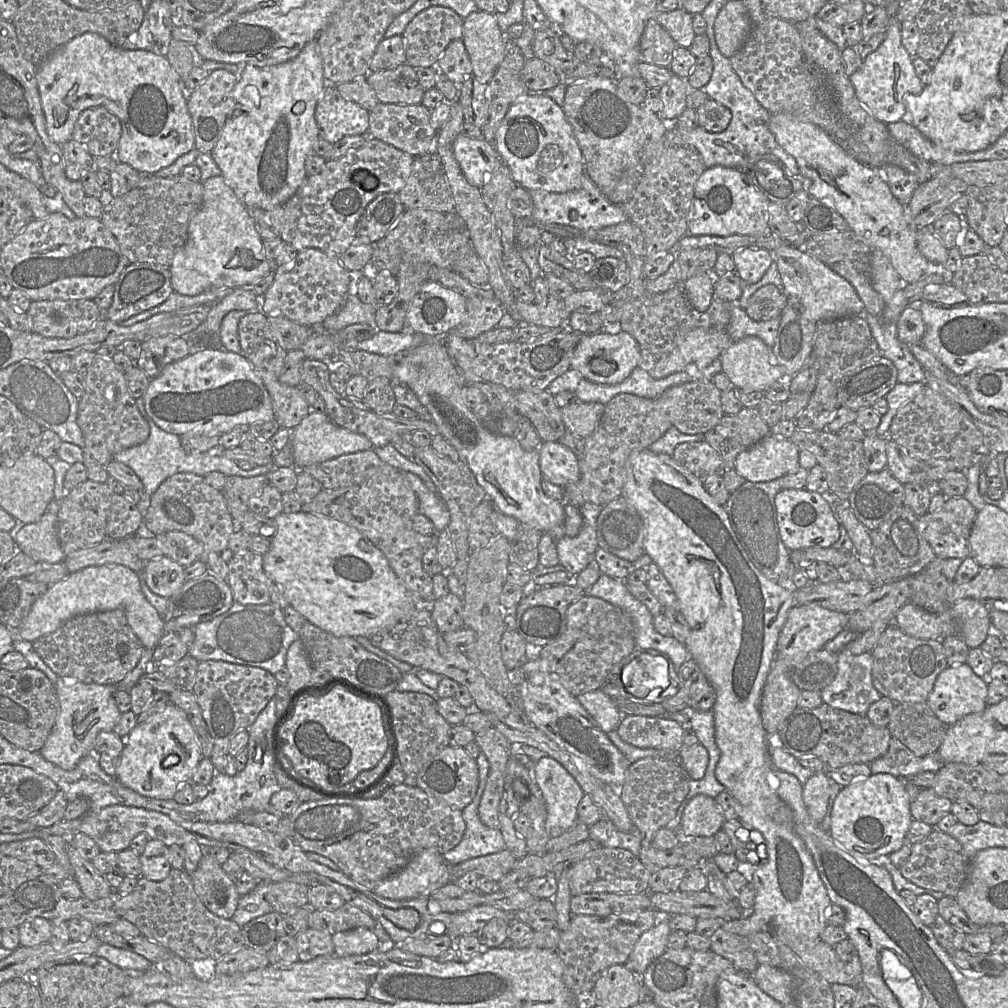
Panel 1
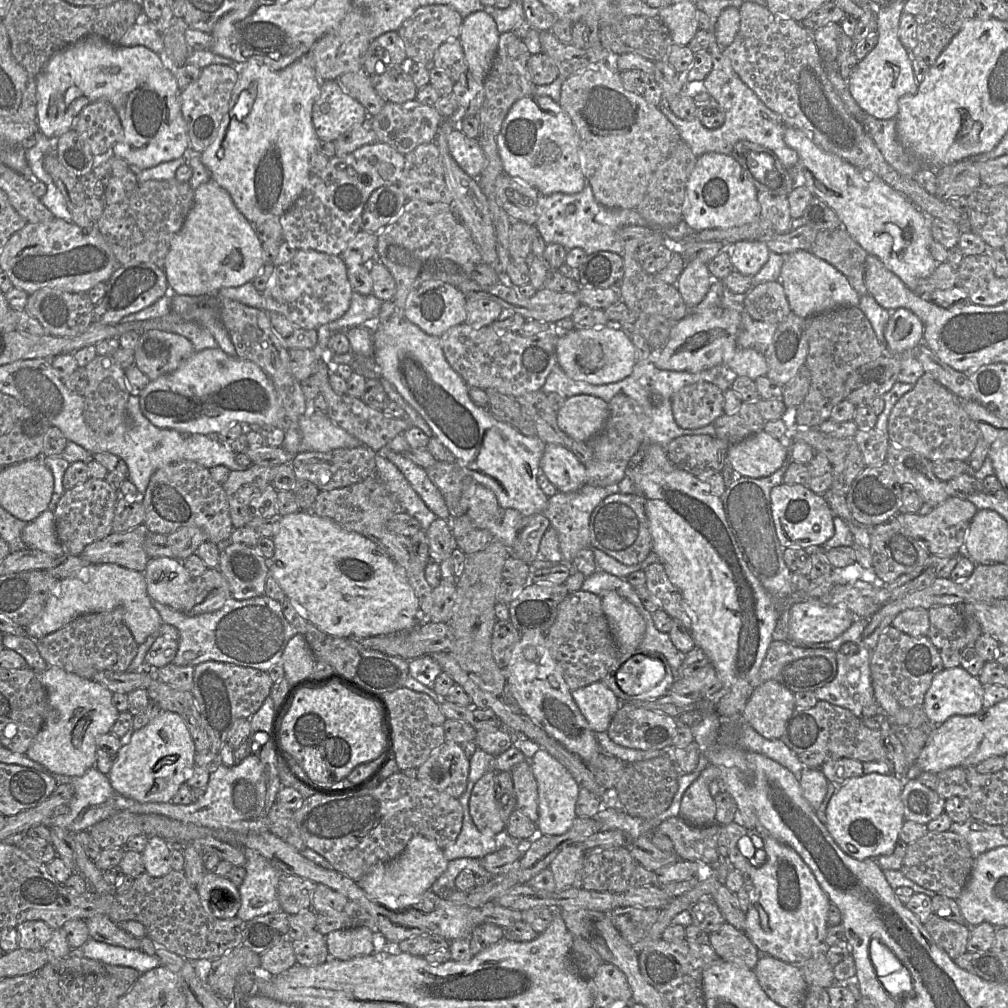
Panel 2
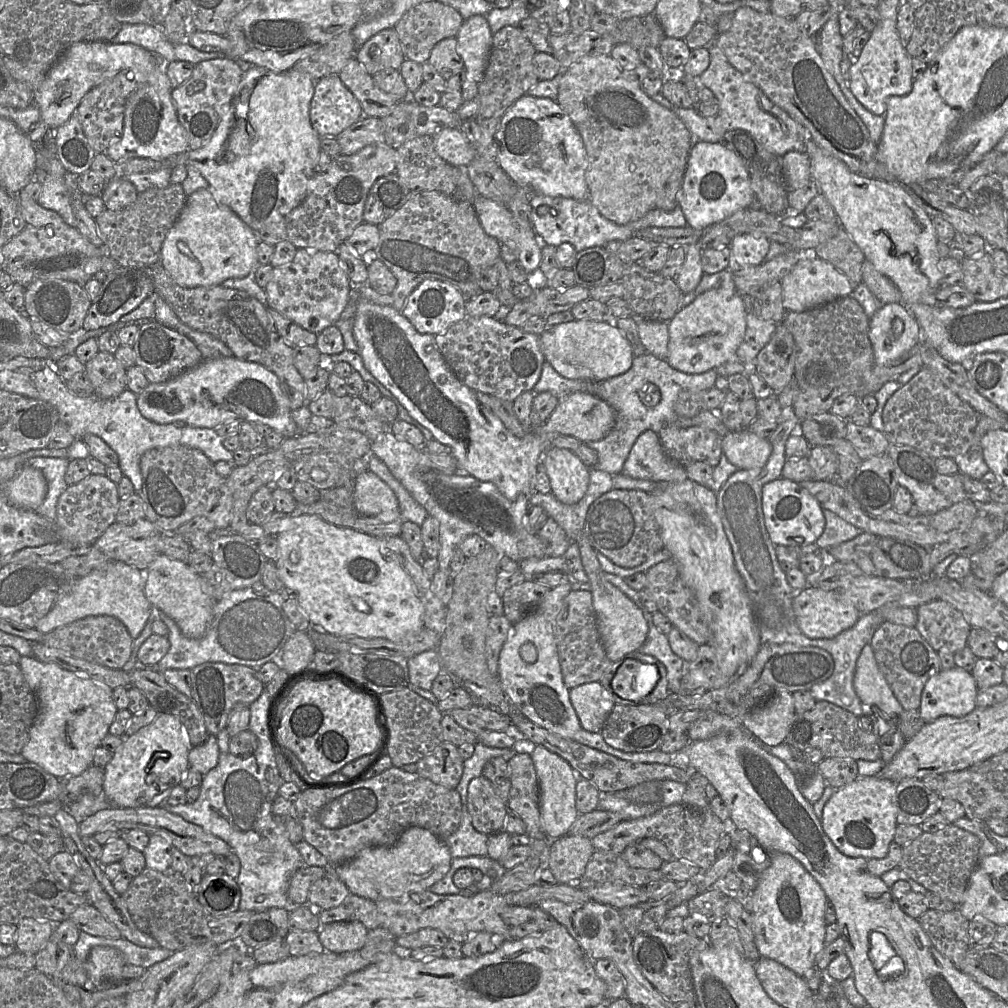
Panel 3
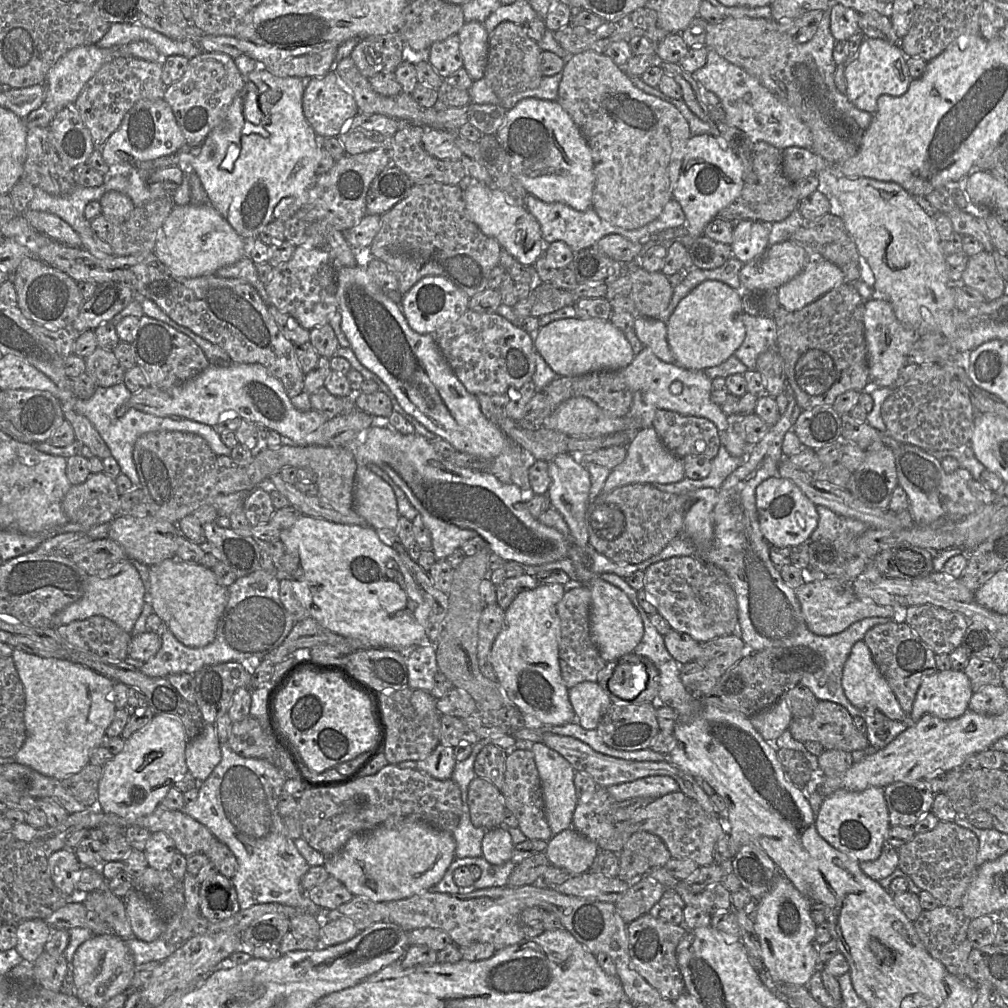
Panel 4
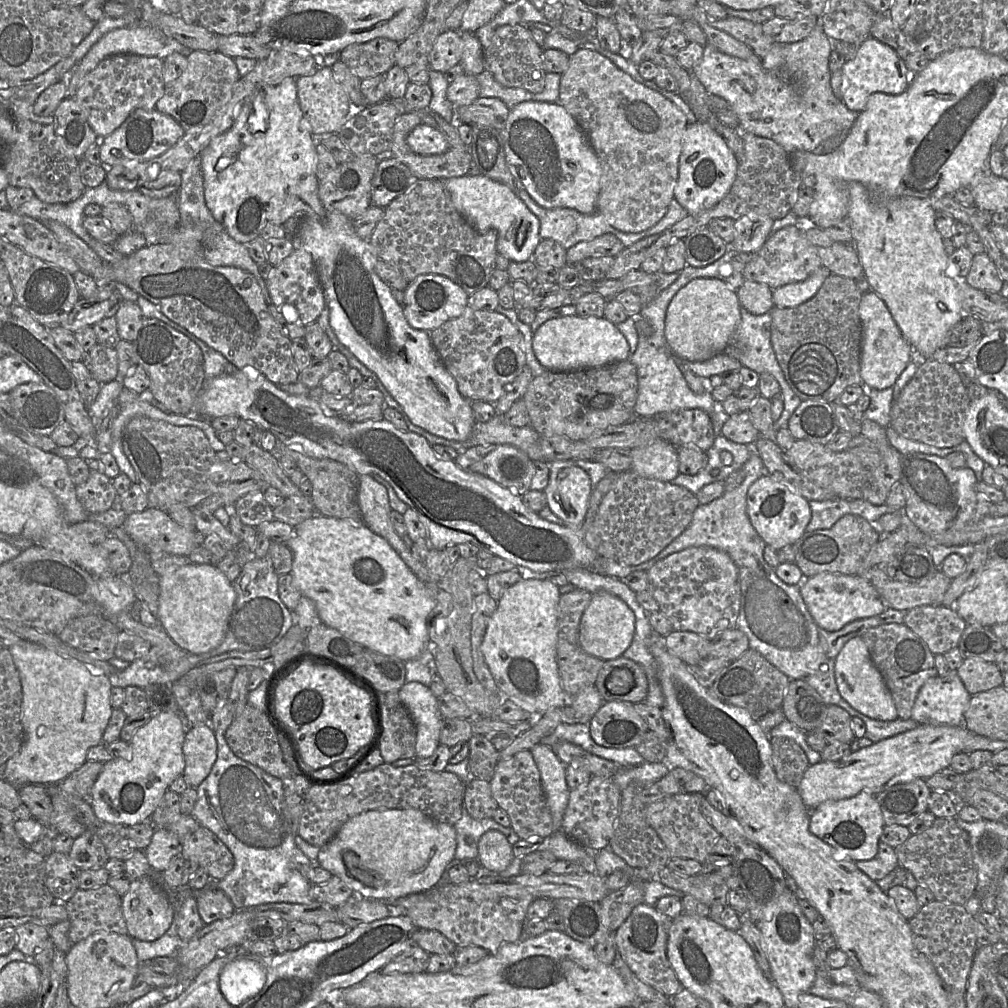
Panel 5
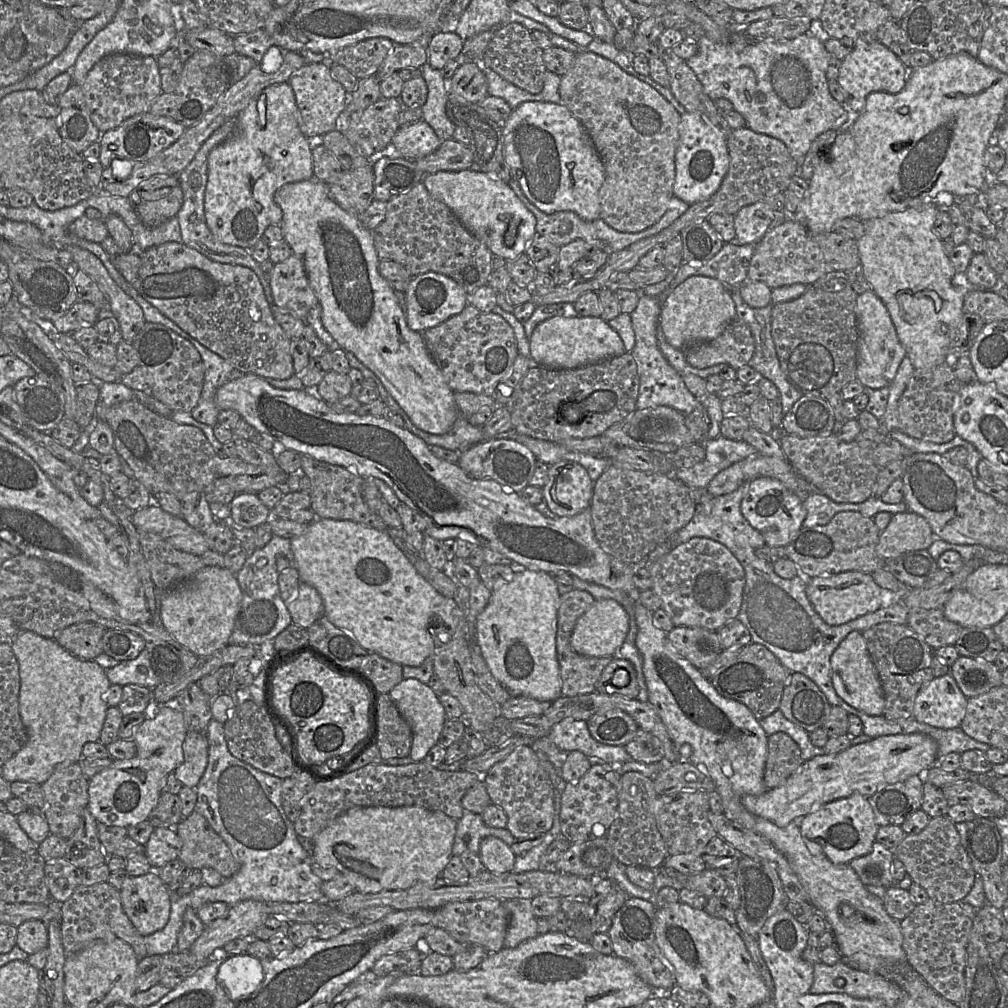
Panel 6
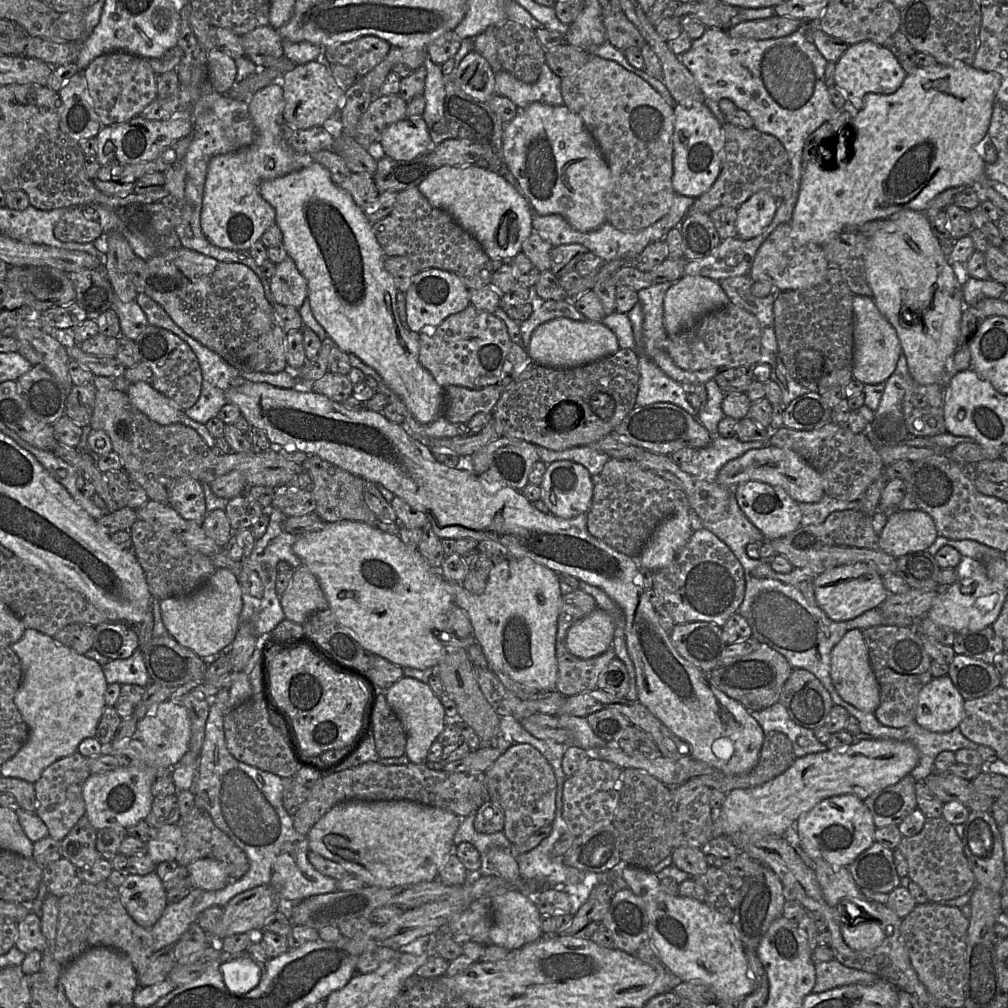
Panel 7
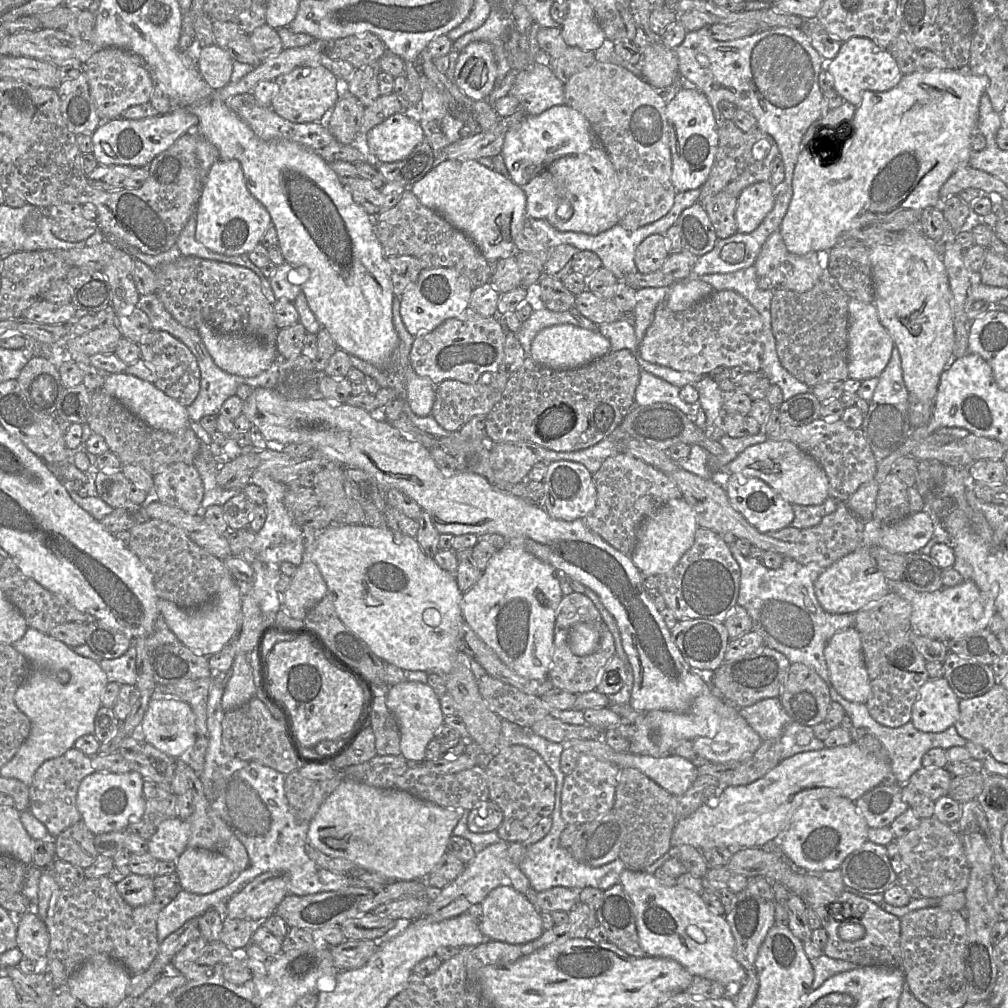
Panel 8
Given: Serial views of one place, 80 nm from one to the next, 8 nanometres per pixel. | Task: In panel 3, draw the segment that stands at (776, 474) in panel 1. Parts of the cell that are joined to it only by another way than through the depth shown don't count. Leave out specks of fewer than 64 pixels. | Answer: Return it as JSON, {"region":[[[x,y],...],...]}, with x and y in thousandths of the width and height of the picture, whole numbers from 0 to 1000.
{"region":[[[743,427],[722,429],[716,435],[716,445],[727,461],[740,466],[757,463],[766,448],[762,436]]]}

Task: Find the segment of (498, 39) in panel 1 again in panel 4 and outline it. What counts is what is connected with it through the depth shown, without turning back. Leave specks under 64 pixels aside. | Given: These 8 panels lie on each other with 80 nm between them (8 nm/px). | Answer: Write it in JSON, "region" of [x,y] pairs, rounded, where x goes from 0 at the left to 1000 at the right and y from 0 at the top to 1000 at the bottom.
{"region":[[[461,22],[454,33],[459,67],[469,80],[480,76],[484,57],[485,35],[479,23]]]}

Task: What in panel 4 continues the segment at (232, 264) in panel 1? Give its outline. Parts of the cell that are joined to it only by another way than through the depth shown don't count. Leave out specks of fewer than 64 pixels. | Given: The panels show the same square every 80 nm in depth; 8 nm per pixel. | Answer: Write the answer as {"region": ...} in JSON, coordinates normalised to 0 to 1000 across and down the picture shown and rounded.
{"region":[[[174,203],[157,227],[153,251],[177,275],[193,276],[213,272],[244,253],[247,238],[240,236],[224,217],[209,203]]]}

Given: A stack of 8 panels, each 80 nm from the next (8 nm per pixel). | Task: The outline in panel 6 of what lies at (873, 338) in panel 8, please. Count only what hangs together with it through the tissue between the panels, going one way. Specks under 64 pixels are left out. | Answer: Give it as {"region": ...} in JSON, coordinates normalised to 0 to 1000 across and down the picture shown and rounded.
{"region":[[[866,288],[851,293],[848,312],[852,328],[850,376],[857,384],[873,386],[882,384],[899,348],[894,341],[883,312]]]}

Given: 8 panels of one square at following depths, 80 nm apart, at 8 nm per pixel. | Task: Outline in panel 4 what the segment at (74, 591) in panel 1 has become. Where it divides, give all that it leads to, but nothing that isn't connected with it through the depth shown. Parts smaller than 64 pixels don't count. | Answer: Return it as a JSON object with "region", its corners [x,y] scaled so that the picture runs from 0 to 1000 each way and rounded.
{"region":[[[128,558],[121,566],[108,573],[88,571],[82,591],[58,607],[52,622],[68,619],[75,615],[83,615],[90,611],[103,611],[116,619],[124,627],[130,628],[146,596],[145,585],[134,562]]]}

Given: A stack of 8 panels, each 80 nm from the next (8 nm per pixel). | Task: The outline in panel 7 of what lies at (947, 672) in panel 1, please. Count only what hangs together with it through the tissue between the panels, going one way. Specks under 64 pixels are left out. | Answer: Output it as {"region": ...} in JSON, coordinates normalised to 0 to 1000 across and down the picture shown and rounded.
{"region":[[[940,670],[926,673],[911,689],[908,716],[924,726],[944,725],[956,711],[956,696]]]}

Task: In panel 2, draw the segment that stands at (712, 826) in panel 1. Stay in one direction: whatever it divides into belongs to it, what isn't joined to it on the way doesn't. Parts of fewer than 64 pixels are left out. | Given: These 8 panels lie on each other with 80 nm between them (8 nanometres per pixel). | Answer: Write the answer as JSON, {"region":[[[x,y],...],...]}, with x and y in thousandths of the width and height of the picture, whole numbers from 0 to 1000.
{"region":[[[703,758],[693,771],[680,785],[675,801],[675,810],[689,819],[701,819],[710,816],[710,799],[703,786],[703,778],[714,774],[714,763]]]}

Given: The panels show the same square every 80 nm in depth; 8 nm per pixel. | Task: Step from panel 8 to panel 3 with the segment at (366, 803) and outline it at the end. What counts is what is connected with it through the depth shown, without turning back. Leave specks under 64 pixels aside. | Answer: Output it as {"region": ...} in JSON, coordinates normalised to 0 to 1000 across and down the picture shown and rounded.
{"region":[[[410,819],[399,825],[391,837],[364,840],[358,843],[351,852],[334,859],[327,859],[327,864],[344,879],[348,887],[374,895],[427,882],[443,867],[447,855],[448,849],[441,832],[422,821]]]}

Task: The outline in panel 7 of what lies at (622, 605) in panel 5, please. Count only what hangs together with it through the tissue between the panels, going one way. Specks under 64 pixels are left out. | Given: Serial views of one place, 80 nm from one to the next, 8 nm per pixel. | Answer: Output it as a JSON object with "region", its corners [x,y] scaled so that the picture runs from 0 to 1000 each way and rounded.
{"region":[[[592,602],[564,623],[563,643],[567,649],[578,654],[591,652],[608,638],[610,622],[608,613]]]}

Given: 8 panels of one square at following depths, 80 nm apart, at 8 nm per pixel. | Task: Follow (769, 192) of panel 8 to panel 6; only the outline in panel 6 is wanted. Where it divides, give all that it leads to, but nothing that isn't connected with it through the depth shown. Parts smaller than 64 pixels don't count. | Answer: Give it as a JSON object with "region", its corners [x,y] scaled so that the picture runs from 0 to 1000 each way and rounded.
{"region":[[[750,200],[736,205],[729,213],[730,236],[727,242],[752,242],[769,215],[769,209],[759,200]]]}

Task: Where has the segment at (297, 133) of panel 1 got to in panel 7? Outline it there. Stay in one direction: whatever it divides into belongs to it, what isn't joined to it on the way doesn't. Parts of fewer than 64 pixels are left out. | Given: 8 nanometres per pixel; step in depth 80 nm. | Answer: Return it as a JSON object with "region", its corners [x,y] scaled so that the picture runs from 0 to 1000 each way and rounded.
{"region":[[[278,81],[269,82],[256,89],[247,100],[247,112],[253,126],[252,140],[234,150],[212,155],[207,163],[202,184],[198,223],[201,232],[211,243],[226,248],[247,248],[264,227],[273,222],[273,207],[257,191],[257,184],[291,170],[307,165],[311,159],[308,153],[299,153],[291,149],[283,140],[280,132],[283,100]]]}

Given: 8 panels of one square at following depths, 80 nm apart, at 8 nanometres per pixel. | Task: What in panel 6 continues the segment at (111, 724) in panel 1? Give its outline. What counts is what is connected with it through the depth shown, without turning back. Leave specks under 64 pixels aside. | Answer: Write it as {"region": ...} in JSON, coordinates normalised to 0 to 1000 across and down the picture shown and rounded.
{"region":[[[19,626],[11,636],[11,643],[19,659],[18,701],[27,727],[27,735],[4,757],[1,770],[9,777],[23,775],[41,779],[51,770],[58,758],[78,756],[84,737],[97,735],[108,701],[105,697],[105,688],[110,678],[104,665],[92,655],[79,655],[54,634],[42,632],[32,626]]]}

